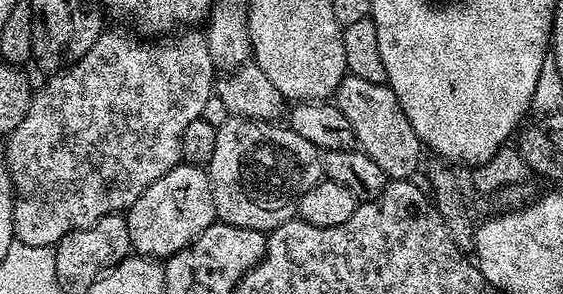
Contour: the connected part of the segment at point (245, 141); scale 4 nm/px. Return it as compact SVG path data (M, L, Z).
M231 115L217 128L216 149L208 164L215 216L228 225L263 233L295 218L298 199L324 177L319 147L274 121L263 125L256 119Z

